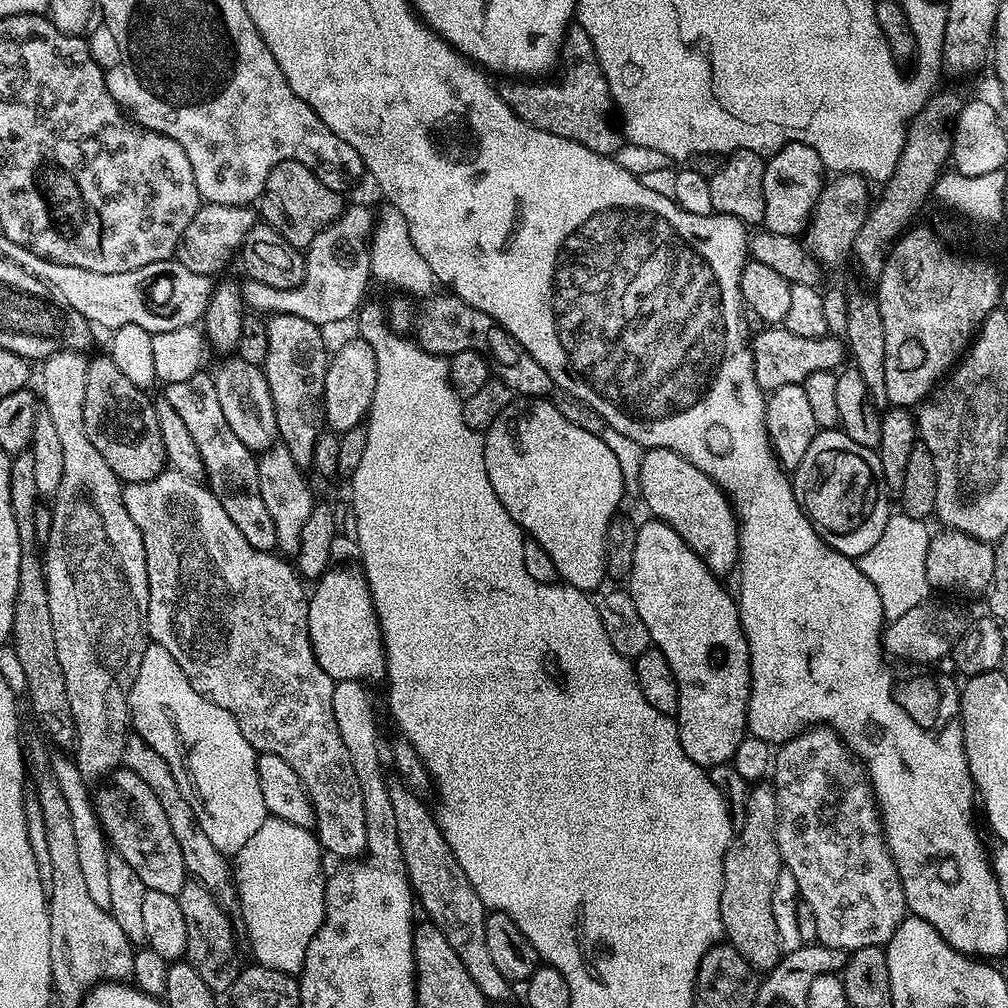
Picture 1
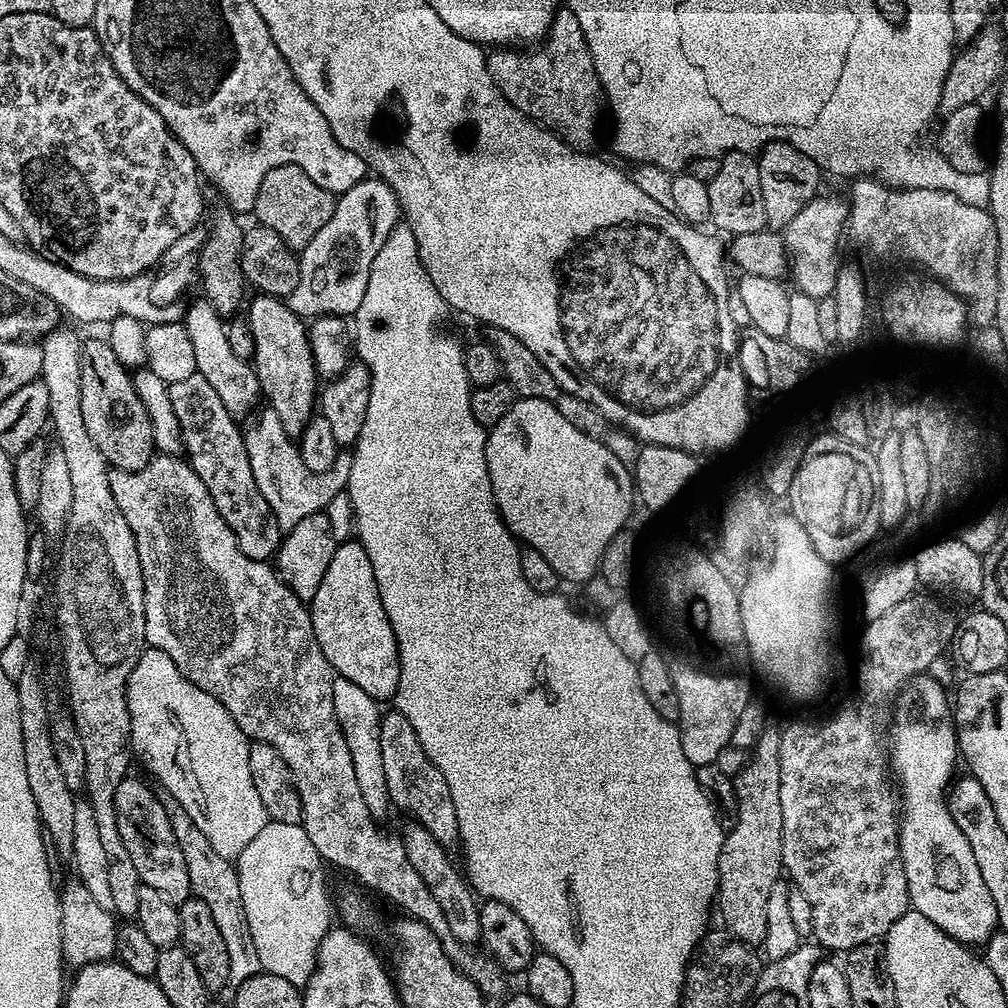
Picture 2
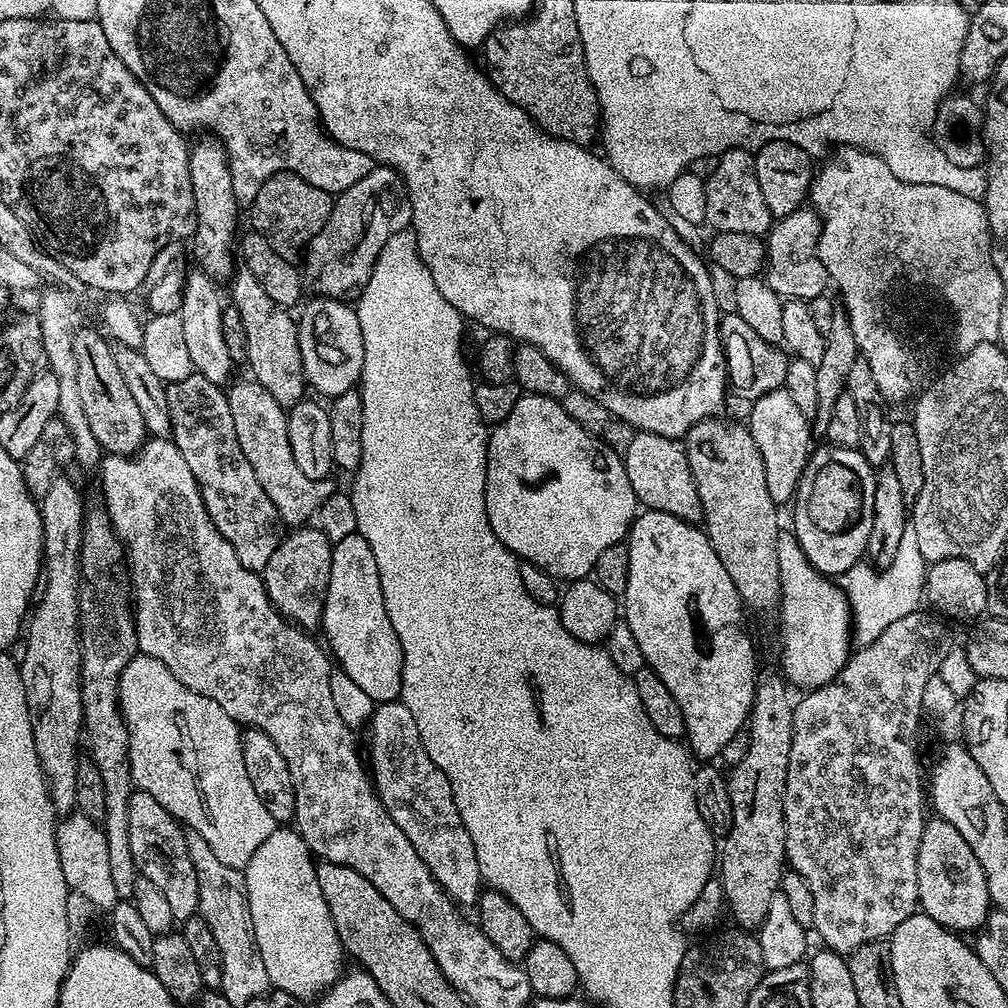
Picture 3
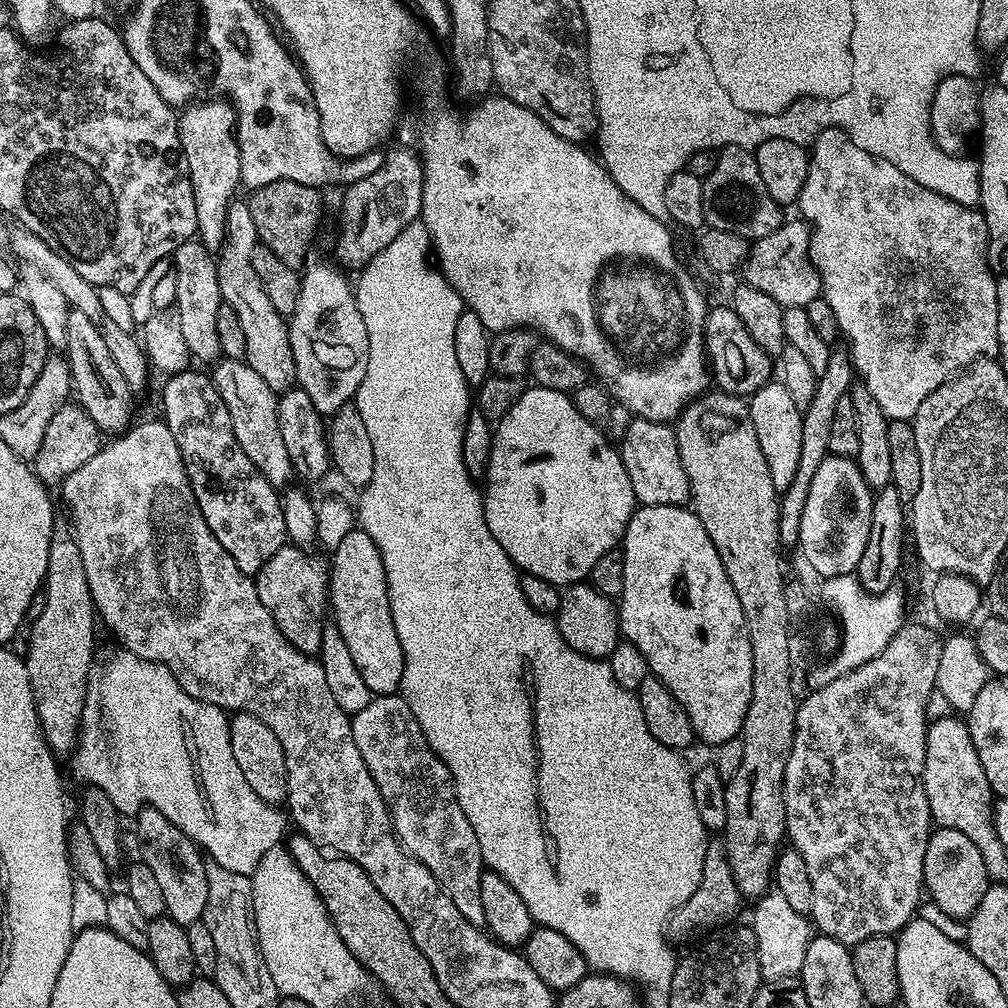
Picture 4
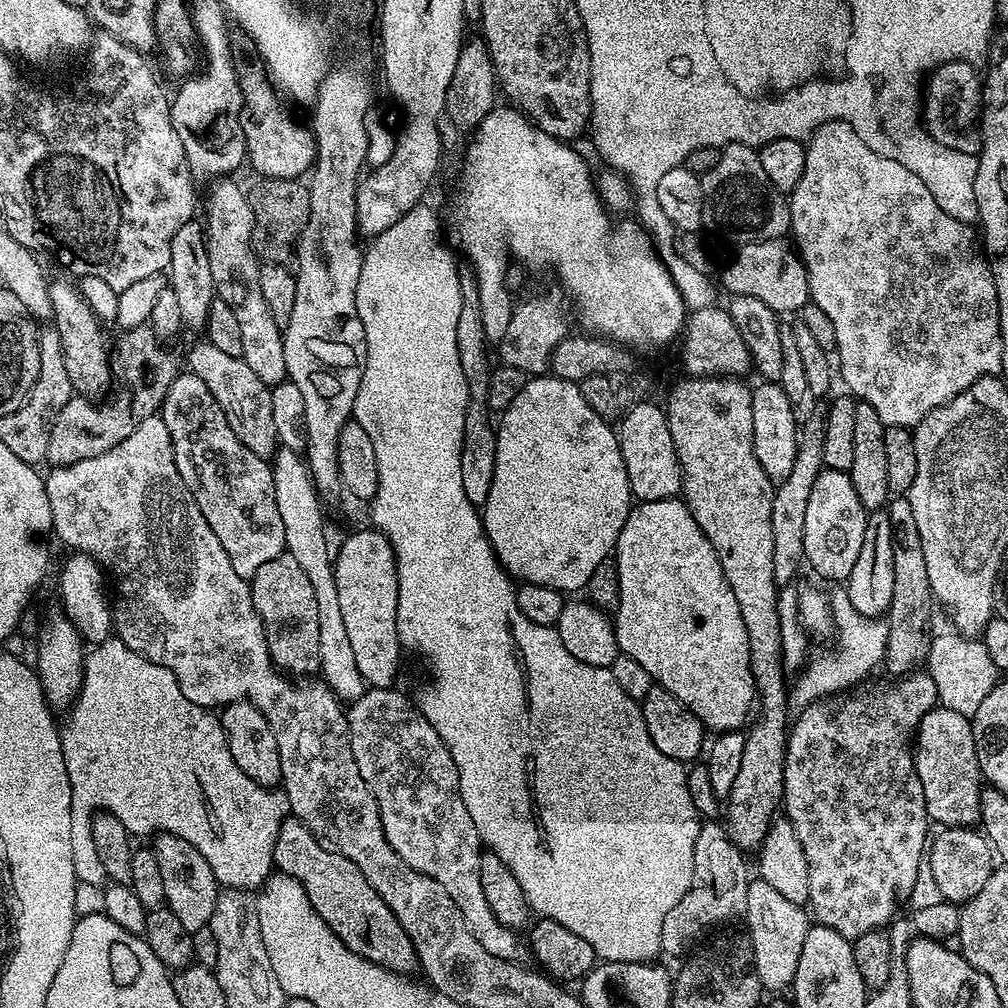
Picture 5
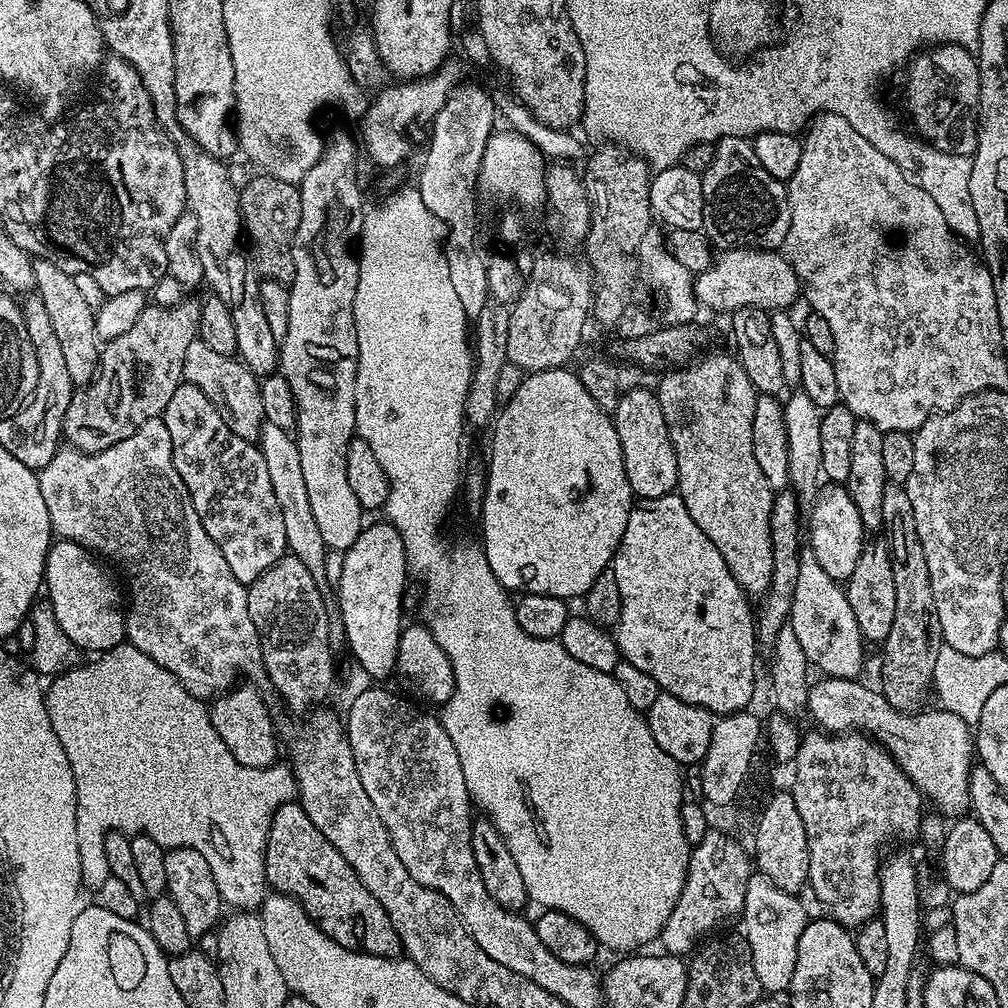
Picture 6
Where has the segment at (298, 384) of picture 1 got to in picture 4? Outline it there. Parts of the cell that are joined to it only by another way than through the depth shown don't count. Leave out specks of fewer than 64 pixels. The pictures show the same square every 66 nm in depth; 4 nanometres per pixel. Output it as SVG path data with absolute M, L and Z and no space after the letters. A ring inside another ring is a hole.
M234 202L226 214L224 242L218 249L216 269L218 270L218 290L223 303L228 304L238 314L242 335L246 337L244 360L266 381L266 386L277 394L283 394L296 384L294 350L290 350L289 321L270 303L270 298L262 286L252 265L252 255L258 247L254 218L247 203Z

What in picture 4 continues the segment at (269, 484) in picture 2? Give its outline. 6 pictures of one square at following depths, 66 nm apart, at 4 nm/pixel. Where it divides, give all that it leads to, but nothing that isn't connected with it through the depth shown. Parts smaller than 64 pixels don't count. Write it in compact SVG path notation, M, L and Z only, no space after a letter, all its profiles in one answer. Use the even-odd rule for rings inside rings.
M224 358L213 368L216 369L210 372L212 384L218 390L222 402L226 402L226 410L230 410L230 426L234 426L234 438L238 438L238 446L242 446L246 458L254 462L266 482L270 482L277 490L283 489L288 484L287 480L293 479L294 473L286 446L282 446L282 434L278 430L278 394L270 390L266 381L244 360Z

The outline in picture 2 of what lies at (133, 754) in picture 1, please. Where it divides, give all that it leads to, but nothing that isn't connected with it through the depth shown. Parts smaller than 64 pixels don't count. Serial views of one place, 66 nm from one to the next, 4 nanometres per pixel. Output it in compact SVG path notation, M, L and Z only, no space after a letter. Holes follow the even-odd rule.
M161 791L159 798L170 818L170 830L174 830L174 839L182 850L182 859L186 861L186 871L190 873L192 896L200 899L209 907L219 933L222 934L229 958L230 981L233 985L246 982L251 976L257 976L262 969L258 950L254 947L254 938L250 938L250 926L246 922L246 910L242 906L242 886L238 886L236 865L233 861L222 858L222 854L218 854L214 846L210 846L206 834L198 830L190 814L186 814L186 810L178 806L178 802L169 792Z

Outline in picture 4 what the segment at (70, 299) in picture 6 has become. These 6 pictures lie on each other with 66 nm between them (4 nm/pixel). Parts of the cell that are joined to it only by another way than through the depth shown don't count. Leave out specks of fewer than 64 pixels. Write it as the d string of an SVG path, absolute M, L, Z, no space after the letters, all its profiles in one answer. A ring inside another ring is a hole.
M69 311L66 318L66 346L63 351L66 353L68 369L72 375L75 403L86 410L86 414L92 419L94 426L100 428L101 433L127 432L133 423L134 393L126 386L126 378L122 378L122 373L118 371L106 342L102 342L97 328L90 323L90 318L86 318L86 314Z

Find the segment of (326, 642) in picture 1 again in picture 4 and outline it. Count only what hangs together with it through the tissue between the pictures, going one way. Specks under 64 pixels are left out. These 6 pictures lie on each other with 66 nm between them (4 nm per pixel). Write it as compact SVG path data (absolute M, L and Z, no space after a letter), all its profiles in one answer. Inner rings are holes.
M354 530L342 538L337 548L331 549L330 556L330 616L346 640L354 665L375 695L391 696L399 693L404 669L402 642L398 642L398 634L394 630L386 570L382 566L382 554L378 554L378 546L374 546L374 538Z

